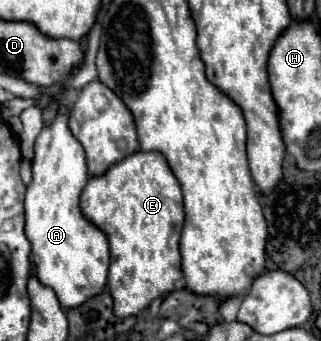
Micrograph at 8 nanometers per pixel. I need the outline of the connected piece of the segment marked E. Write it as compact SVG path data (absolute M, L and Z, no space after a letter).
M134 151L106 173L90 177L80 195L80 207L86 219L98 225L110 239L108 291L118 317L138 315L156 297L174 291L174 285L182 279L178 241L184 209L180 183L162 153Z

